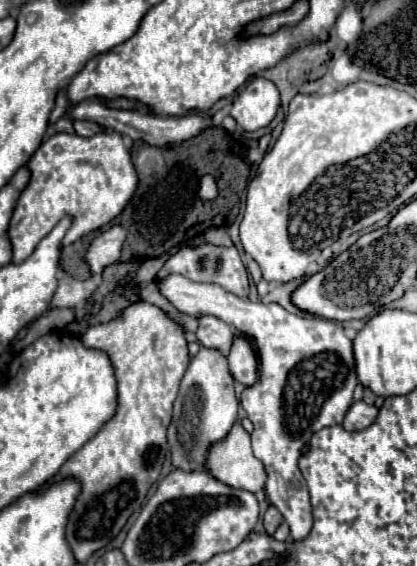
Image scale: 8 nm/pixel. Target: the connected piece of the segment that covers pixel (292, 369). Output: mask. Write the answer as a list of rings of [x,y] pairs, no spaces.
[[[168,275],[164,279],[154,279],[158,291],[184,315],[188,317],[204,317],[212,315],[222,319],[224,323],[232,325],[240,335],[248,337],[254,345],[254,351],[258,355],[258,381],[250,387],[246,387],[240,395],[240,405],[244,407],[248,419],[254,425],[252,431],[252,449],[254,455],[264,463],[266,469],[266,495],[270,503],[282,513],[284,521],[290,527],[292,539],[300,541],[304,539],[312,529],[312,507],[308,497],[306,479],[302,477],[298,469],[298,459],[302,455],[302,449],[308,445],[310,437],[330,425],[340,425],[346,409],[352,403],[354,387],[358,385],[356,369],[354,369],[354,353],[352,353],[352,341],[346,337],[344,329],[328,319],[322,317],[300,317],[294,313],[288,313],[278,303],[262,303],[262,301],[248,301],[234,293],[228,293],[216,283],[196,283],[182,275]]]

